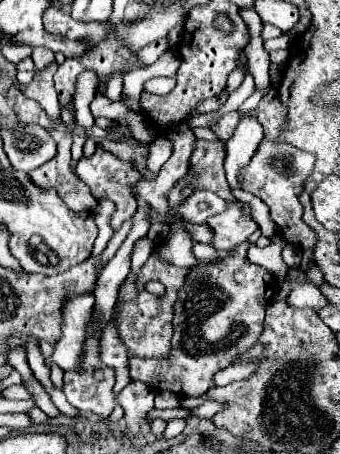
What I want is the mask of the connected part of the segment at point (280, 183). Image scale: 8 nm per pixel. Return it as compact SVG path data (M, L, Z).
M276 89L264 93L260 105L254 109L254 117L264 129L264 139L260 141L260 147L256 149L256 155L250 159L248 167L244 167L244 171L240 173L240 185L244 191L250 191L252 195L260 197L270 207L270 219L276 223L286 243L294 247L302 247L302 251L314 249L318 239L314 229L310 229L302 221L302 205L298 201L298 195L304 189L304 183L314 169L316 157L288 143L280 143L280 133L286 127L286 105L280 101Z

